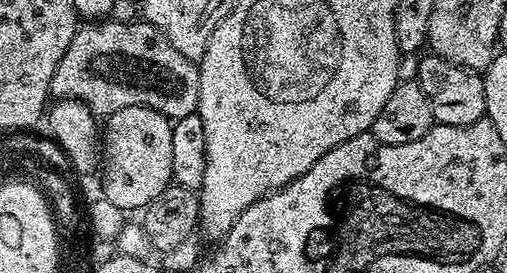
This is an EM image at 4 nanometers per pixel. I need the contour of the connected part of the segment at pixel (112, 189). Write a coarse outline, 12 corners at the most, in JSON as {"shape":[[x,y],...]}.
{"shape":[[105,116],[100,180],[125,213],[171,186],[172,123]]}

